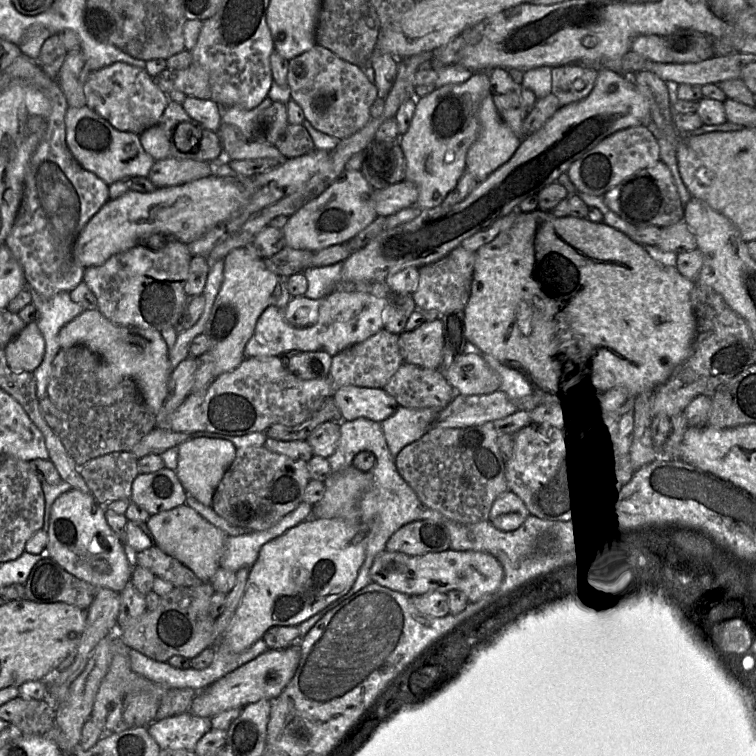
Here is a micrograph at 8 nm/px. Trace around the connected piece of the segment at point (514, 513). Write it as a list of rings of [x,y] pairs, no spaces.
[[[513,492],[501,493],[493,502],[489,512],[489,521],[501,531],[517,529],[529,515],[524,502]]]

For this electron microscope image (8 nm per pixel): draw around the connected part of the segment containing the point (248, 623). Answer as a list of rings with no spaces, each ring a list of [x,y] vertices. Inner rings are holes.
[[[310,517],[297,526],[289,529],[283,535],[267,542],[262,546],[255,563],[250,567],[250,573],[244,594],[240,600],[233,619],[221,642],[225,642],[232,651],[243,652],[251,647],[256,641],[262,639],[264,633],[273,626],[299,626],[315,614],[325,610],[332,603],[345,596],[353,586],[358,573],[365,560],[366,533],[364,524],[360,522],[349,522],[341,518],[314,518]]]

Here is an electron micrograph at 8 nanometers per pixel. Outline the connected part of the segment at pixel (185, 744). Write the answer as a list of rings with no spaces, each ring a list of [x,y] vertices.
[[[189,712],[154,721],[148,726],[150,735],[161,749],[188,751],[195,751],[200,738],[211,729],[211,718],[198,717]]]

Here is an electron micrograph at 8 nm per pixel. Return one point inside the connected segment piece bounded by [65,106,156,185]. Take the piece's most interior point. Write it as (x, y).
(113, 155)

